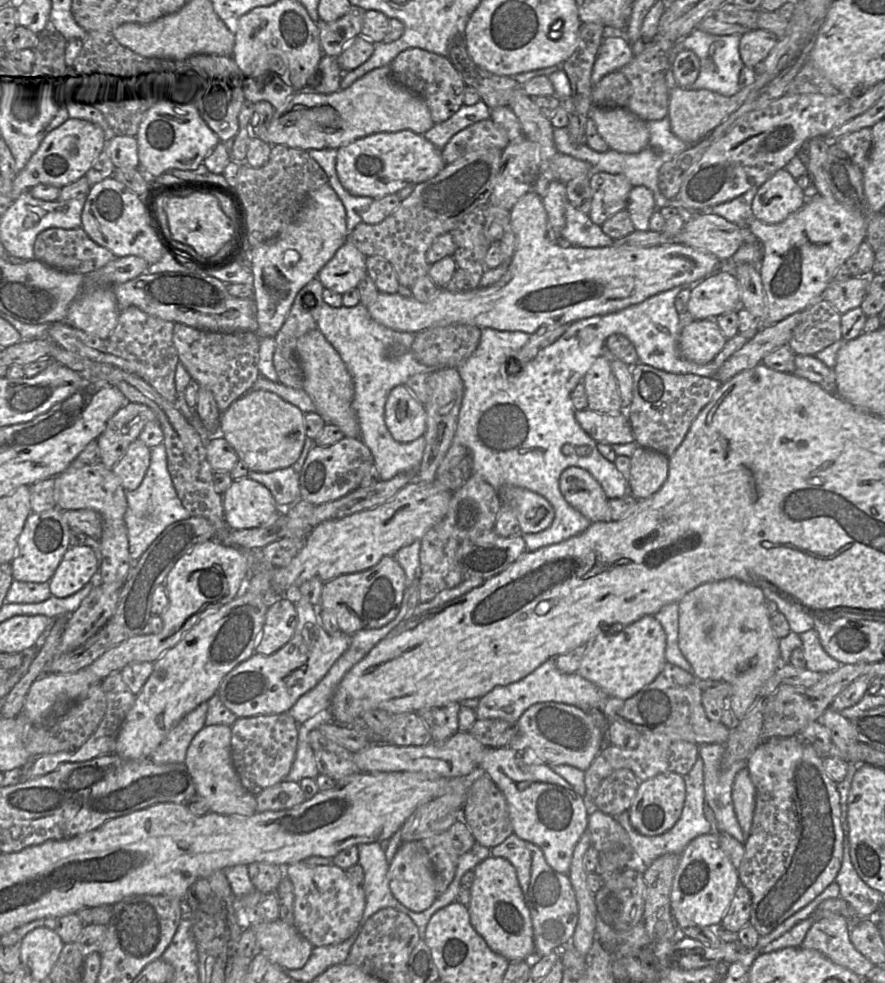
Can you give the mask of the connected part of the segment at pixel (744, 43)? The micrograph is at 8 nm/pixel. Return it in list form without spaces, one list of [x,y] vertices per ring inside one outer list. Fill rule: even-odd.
[[[761,29],[743,34],[740,39],[739,53],[744,66],[755,68],[762,63],[778,40],[774,33]]]

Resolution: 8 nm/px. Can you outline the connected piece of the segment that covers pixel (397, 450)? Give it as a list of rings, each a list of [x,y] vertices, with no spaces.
[[[323,303],[318,319],[318,329],[337,350],[346,365],[354,384],[352,407],[360,426],[360,439],[371,450],[374,465],[381,481],[399,473],[417,471],[425,450],[425,436],[409,443],[397,442],[385,424],[385,404],[391,390],[405,385],[414,375],[428,373],[418,368],[419,361],[412,353],[414,334],[387,328],[376,322],[361,303],[354,307],[332,307]]]

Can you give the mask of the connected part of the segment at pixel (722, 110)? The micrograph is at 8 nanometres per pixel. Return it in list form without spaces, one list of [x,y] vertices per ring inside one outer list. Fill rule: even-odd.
[[[762,73],[755,77],[753,83],[741,88],[731,97],[725,97],[706,89],[673,88],[669,91],[668,101],[668,116],[673,134],[690,146],[698,143],[714,131],[729,115],[739,109],[751,95],[771,83],[774,78],[775,76]]]

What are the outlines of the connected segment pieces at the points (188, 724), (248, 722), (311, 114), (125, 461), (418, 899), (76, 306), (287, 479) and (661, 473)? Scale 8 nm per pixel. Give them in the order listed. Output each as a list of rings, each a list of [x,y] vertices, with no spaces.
[[[203,702],[184,716],[153,751],[151,759],[156,764],[184,763],[188,747],[196,734],[205,726],[208,703]]]
[[[288,713],[275,715],[258,715],[247,718],[238,718],[231,726],[231,756],[235,770],[240,778],[242,785],[253,795],[257,796],[268,787],[274,786],[283,781],[291,770],[298,746],[298,723]]]
[[[389,65],[374,69],[345,90],[319,94],[313,89],[296,92],[279,109],[259,139],[291,148],[338,149],[357,139],[383,132],[412,131],[424,135],[433,126],[425,101],[392,77]]]
[[[139,438],[132,442],[119,462],[112,468],[125,491],[136,490],[150,465],[151,449]]]
[[[420,841],[399,847],[390,863],[388,880],[393,896],[413,912],[428,909],[438,897],[433,864]]]
[[[139,256],[115,258],[92,274],[85,275],[85,290],[69,307],[65,322],[73,328],[100,339],[108,339],[118,323],[120,309],[112,287],[144,274],[149,264]]]
[[[293,466],[265,473],[250,471],[248,477],[266,486],[281,509],[300,499],[300,476]]]
[[[637,447],[630,457],[629,494],[644,500],[655,494],[668,477],[668,457],[657,451]]]

